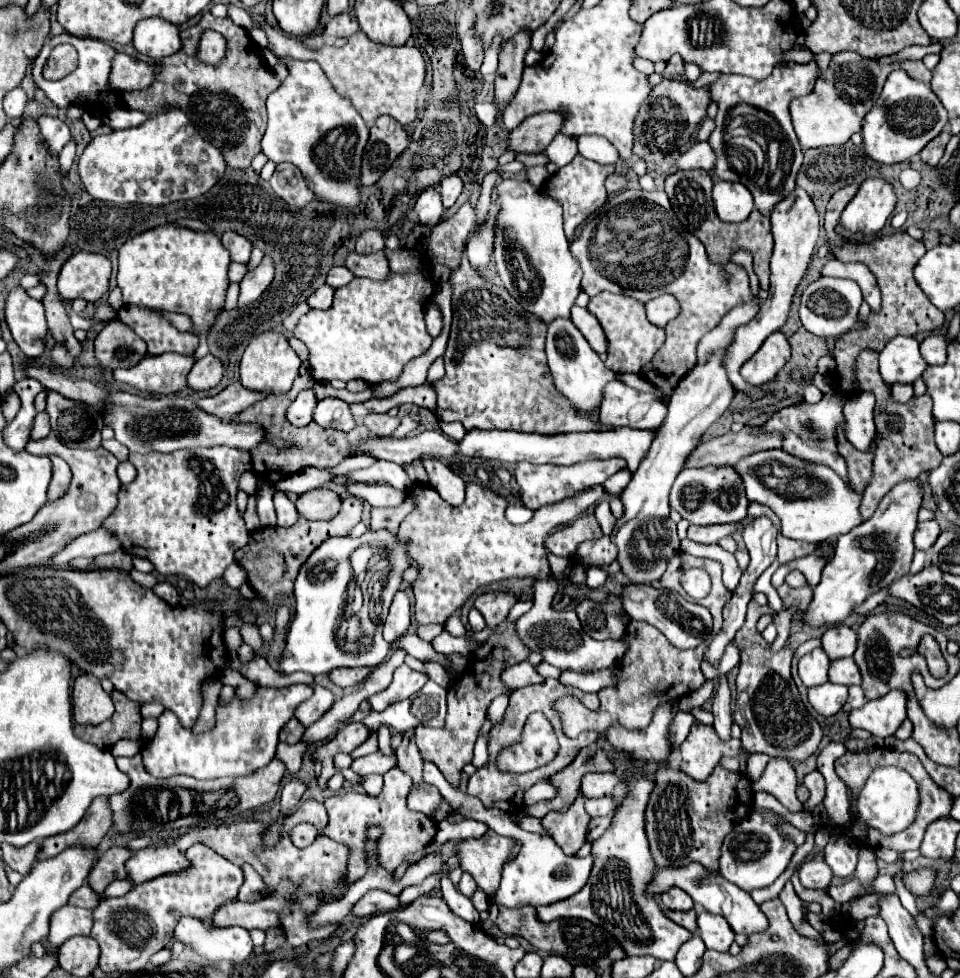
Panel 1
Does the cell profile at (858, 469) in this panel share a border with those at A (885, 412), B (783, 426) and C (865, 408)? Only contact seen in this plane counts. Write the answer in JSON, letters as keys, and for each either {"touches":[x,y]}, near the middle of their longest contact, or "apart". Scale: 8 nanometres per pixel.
{"A":{"touches":[872,466]},"B":{"touches":[840,453]},"C":{"touches":[855,446]}}

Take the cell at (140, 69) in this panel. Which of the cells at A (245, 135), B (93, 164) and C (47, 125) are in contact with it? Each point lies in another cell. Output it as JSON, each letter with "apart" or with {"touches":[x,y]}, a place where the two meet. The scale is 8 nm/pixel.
{"A":{"touches":[148,85]},"B":"apart","C":"apart"}

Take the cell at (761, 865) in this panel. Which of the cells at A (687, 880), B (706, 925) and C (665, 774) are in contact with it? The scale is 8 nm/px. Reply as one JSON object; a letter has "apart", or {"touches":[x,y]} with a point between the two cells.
{"A":{"touches":[732,883]},"B":"apart","C":{"touches":[727,834]}}

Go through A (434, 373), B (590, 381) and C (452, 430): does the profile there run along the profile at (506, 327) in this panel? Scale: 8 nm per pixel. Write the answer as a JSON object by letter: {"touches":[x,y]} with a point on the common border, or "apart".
{"A":{"touches":[444,370]},"B":{"touches":[552,378]},"C":{"touches":[455,421]}}

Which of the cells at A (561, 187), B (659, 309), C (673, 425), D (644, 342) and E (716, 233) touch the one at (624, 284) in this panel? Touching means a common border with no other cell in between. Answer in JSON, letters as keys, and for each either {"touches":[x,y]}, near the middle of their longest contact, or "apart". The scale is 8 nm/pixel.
{"A":{"touches":[599,208]},"B":{"touches":[677,301]},"C":{"touches":[678,381]},"D":{"touches":[619,293]},"E":{"touches":[691,232]}}

